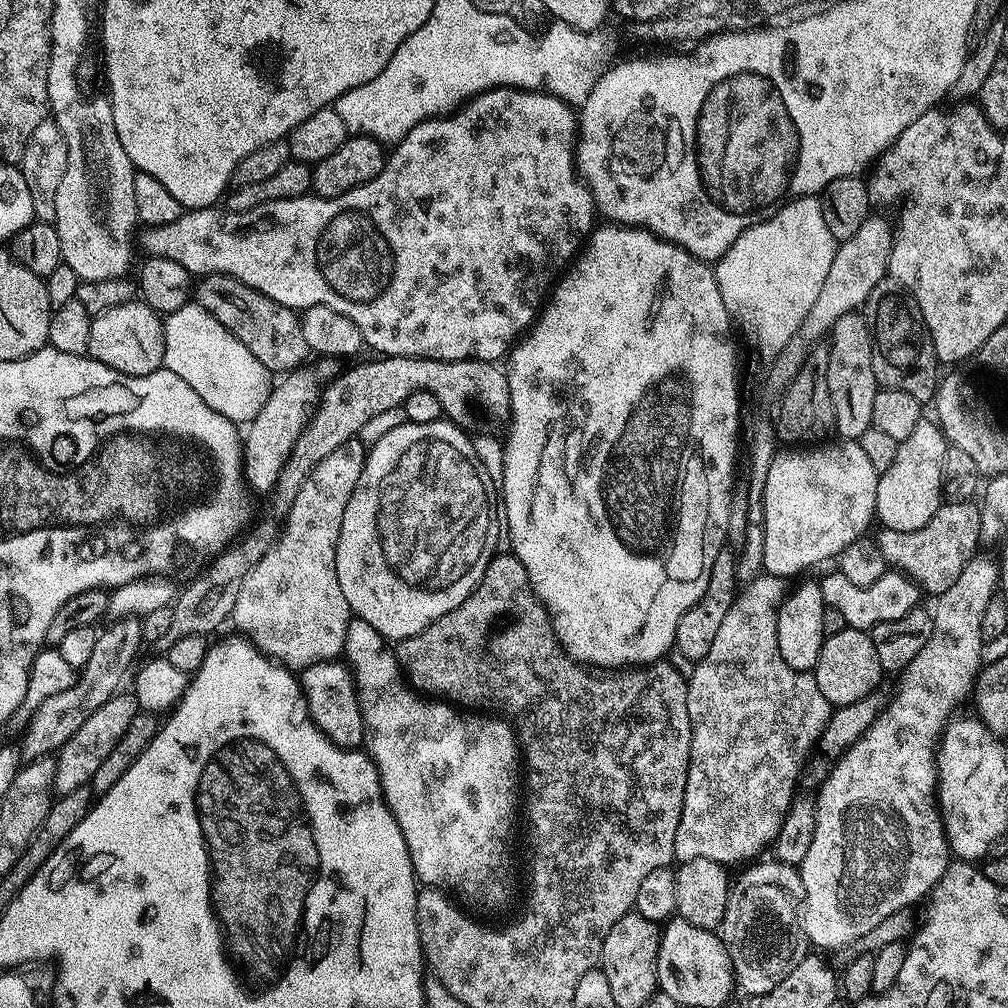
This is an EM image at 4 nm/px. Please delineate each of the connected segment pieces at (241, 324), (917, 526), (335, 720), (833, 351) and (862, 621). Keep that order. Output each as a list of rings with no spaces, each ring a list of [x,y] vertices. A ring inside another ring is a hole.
[[[206,276],[195,285],[195,303],[201,304],[227,332],[234,334],[258,362],[272,374],[287,374],[303,365],[310,353],[302,338],[297,309],[282,306],[258,290],[229,276]]]
[[[922,418],[914,426],[910,438],[900,441],[894,462],[879,473],[876,491],[876,520],[890,530],[922,530],[930,518],[940,509],[944,487],[942,486],[942,462],[950,447],[939,423],[932,418]]]
[[[336,660],[318,662],[303,669],[298,679],[304,690],[308,716],[316,723],[323,736],[340,748],[359,749],[365,743],[366,729],[360,709],[360,699],[356,693],[356,681],[353,680],[352,669],[347,663]]]
[[[850,311],[838,318],[830,331],[832,345],[828,348],[828,389],[836,415],[835,435],[844,442],[856,442],[872,427],[874,394],[878,385],[872,365],[872,329],[859,311]]]
[[[832,570],[829,576],[819,577],[822,598],[825,608],[839,610],[844,615],[849,628],[862,628],[870,630],[875,624],[894,622],[894,618],[902,618],[910,610],[914,610],[921,603],[922,593],[920,588],[903,572],[889,570],[874,582],[874,586],[854,586],[846,574],[839,570]]]

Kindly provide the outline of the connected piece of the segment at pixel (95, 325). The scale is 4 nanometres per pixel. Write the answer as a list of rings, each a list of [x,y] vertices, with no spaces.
[[[139,299],[93,316],[87,355],[127,376],[150,374],[164,367],[164,321],[161,313]]]

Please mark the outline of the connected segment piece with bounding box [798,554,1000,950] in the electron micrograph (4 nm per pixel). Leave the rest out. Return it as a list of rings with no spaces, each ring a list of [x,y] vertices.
[[[977,554],[962,566],[962,574],[958,574],[954,586],[935,597],[930,642],[926,642],[914,662],[899,673],[900,685],[892,700],[890,696],[866,734],[837,759],[841,760],[833,766],[818,791],[818,826],[814,826],[810,850],[798,866],[802,878],[802,923],[813,949],[835,950],[862,938],[862,934],[874,930],[882,918],[890,918],[894,910],[912,908],[923,896],[925,899],[948,869],[950,849],[938,799],[938,749],[944,729],[957,715],[956,707],[973,695],[985,642],[982,614],[986,614],[986,606],[999,582],[997,561]]]

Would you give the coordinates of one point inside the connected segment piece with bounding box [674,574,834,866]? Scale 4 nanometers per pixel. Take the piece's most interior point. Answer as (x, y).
(755, 720)

